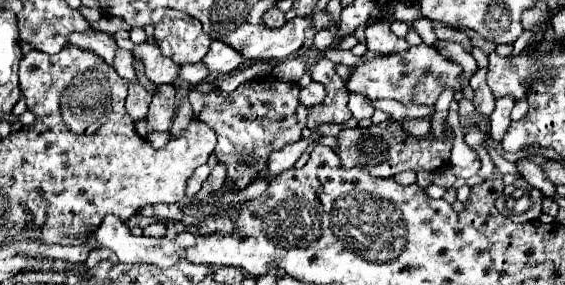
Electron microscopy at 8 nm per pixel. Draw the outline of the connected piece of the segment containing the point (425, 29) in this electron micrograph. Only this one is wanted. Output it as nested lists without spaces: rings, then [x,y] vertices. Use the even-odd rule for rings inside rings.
[[[417,18],[413,24],[411,24],[411,28],[423,38],[423,42],[425,44],[429,44],[429,46],[433,46],[435,44],[435,40],[437,40],[437,36],[435,36],[435,32],[433,32],[433,22],[429,20],[429,18]]]

